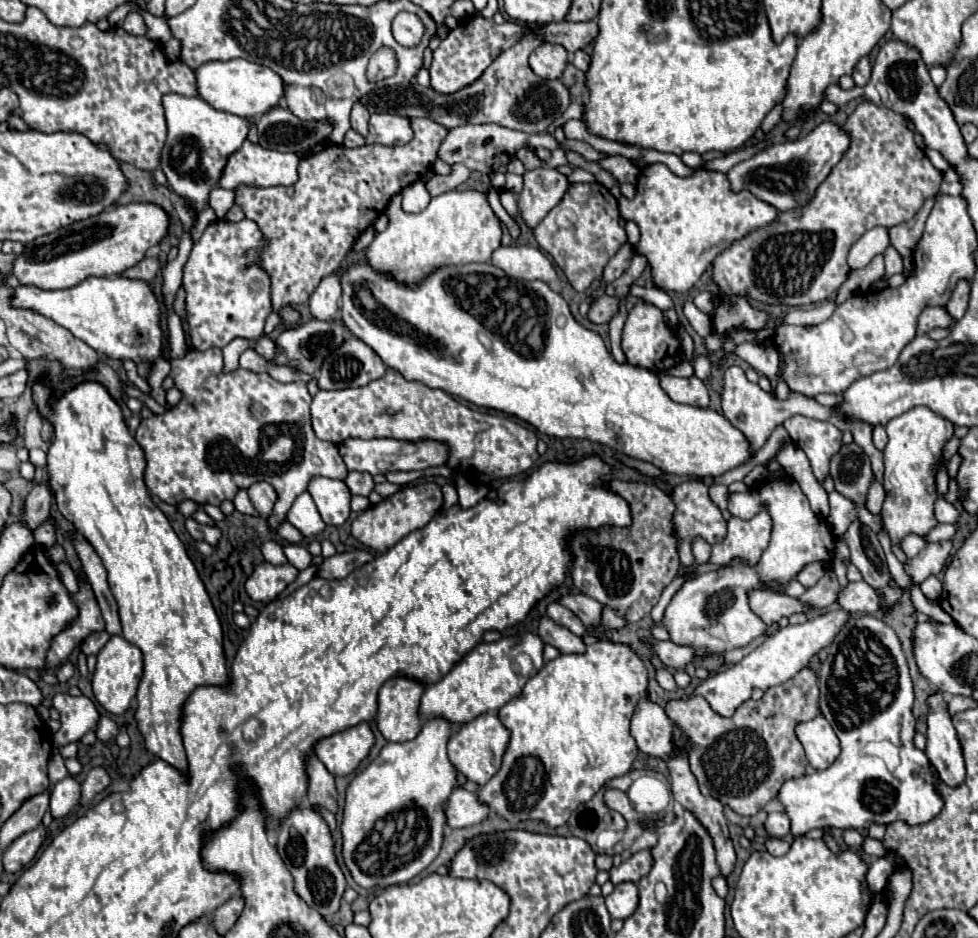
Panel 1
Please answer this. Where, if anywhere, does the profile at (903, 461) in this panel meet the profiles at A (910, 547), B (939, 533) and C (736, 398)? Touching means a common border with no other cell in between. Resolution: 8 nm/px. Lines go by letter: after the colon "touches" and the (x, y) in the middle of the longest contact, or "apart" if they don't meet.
A: touches (909, 534)
B: touches (930, 529)
C: touches (883, 463)

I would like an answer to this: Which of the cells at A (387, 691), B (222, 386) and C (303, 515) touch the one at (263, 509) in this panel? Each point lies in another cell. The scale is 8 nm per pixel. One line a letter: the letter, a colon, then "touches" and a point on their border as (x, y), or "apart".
A: apart
B: touches (273, 489)
C: apart

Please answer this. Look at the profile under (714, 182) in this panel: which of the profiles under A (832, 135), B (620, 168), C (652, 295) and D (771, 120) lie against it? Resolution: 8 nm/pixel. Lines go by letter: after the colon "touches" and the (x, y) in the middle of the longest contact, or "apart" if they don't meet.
A: touches (750, 193)
B: touches (637, 176)
C: touches (661, 288)
D: apart

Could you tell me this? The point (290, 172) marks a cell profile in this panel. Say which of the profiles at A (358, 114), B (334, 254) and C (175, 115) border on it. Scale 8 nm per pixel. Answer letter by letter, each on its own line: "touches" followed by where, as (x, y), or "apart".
A: apart
B: touches (274, 186)
C: touches (225, 161)

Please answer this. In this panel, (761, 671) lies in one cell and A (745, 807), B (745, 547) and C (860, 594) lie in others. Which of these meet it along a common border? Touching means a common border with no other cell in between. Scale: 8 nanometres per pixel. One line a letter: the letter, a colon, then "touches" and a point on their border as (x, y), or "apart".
A: touches (716, 711)
B: apart
C: touches (846, 610)

